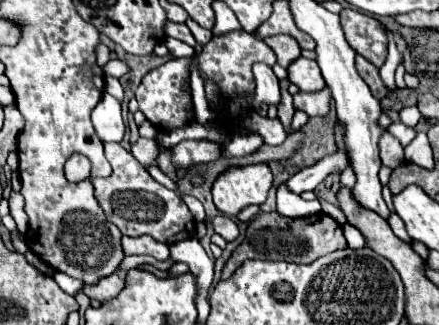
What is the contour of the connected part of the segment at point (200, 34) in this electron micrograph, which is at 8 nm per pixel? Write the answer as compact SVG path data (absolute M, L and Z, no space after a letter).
M187 18L187 22L185 22L187 26L189 26L189 30L193 32L193 36L195 36L195 40L199 42L199 44L207 44L211 38L213 38L213 34L211 34L211 30L205 30L205 28L201 28L193 18Z

